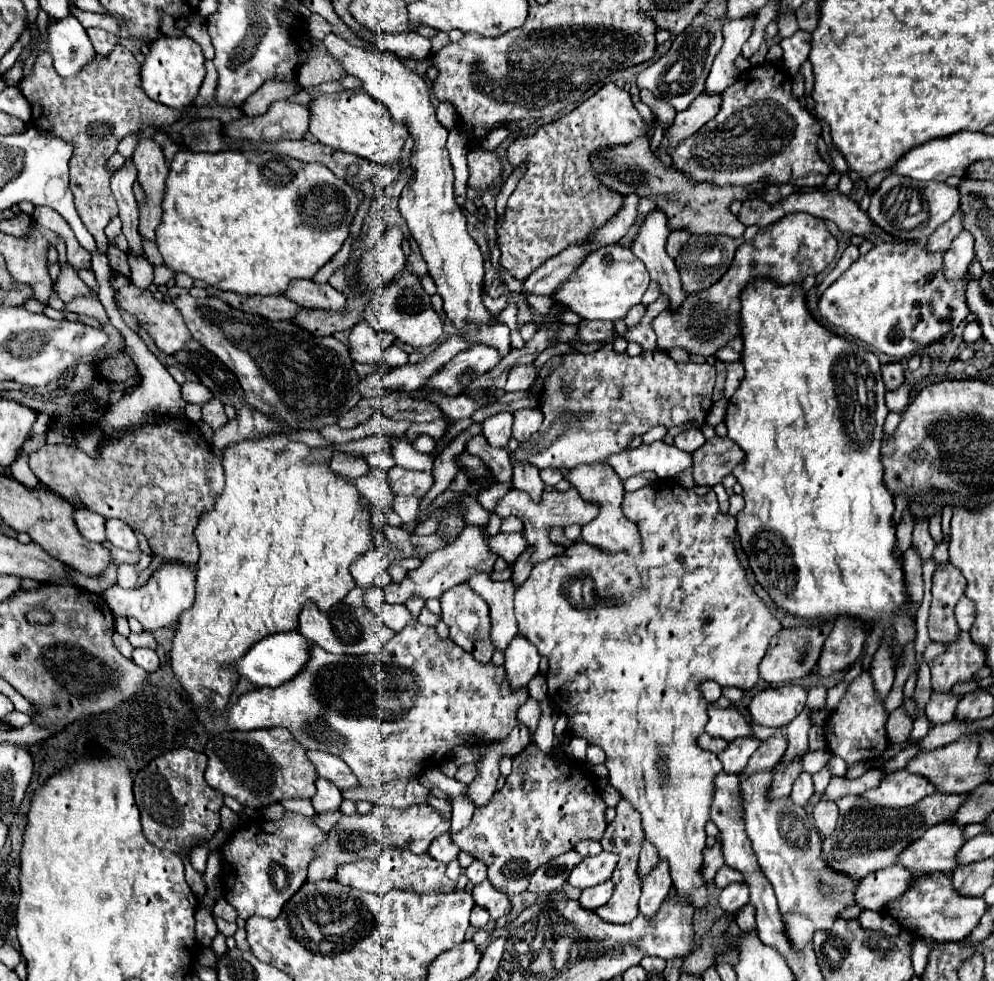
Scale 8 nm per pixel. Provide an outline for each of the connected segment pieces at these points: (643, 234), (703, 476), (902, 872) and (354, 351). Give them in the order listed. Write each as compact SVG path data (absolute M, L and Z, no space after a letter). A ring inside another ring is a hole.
M655 209L645 217L645 223L641 225L641 231L631 249L645 263L651 281L657 281L661 293L669 297L669 309L677 311L687 299L687 293L681 285L675 261L665 253L665 241L669 233L671 229L667 225L665 213Z
M713 437L693 453L693 477L697 485L717 485L735 465L745 461L743 449L729 437Z
M901 863L881 869L877 873L869 873L863 877L855 889L855 905L871 911L879 911L891 897L905 893L905 885L909 885L909 877L913 873L905 869Z
M359 321L351 329L349 337L349 351L353 361L365 363L365 365L383 365L383 351L393 343L391 333L377 333L365 325L365 321Z

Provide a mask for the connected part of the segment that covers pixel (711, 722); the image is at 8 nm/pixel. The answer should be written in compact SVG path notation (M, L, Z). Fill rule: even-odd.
M715 703L707 705L707 725L705 725L705 733L715 735L715 737L725 737L727 741L733 741L735 737L741 735L749 735L749 721L745 721L745 717L733 709L721 709Z

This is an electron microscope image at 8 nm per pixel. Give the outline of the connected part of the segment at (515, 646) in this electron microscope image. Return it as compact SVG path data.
M517 633L509 649L505 649L505 669L513 689L527 685L539 673L539 651L529 645L521 633Z

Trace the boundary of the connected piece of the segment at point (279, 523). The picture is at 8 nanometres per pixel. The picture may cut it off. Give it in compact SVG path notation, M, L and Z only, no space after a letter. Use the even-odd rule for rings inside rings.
M269 435L269 437L257 439L257 441L241 441L241 443L233 443L227 449L223 449L223 469L225 469L223 493L217 497L213 511L203 513L203 517L195 529L195 537L197 537L199 549L201 549L201 557L197 561L197 585L195 585L197 597L195 597L193 607L187 609L185 613L181 613L181 617L177 621L175 637L173 637L173 647L171 647L171 669L173 669L175 677L179 679L183 693L189 697L189 701L195 707L205 707L211 715L223 713L225 705L229 703L229 695L233 693L235 685L241 679L239 673L233 673L233 667L229 667L229 665L235 665L263 637L273 635L273 633L283 633L283 631L295 631L299 627L297 615L301 611L301 605L305 605L307 601L313 601L319 611L329 611L335 603L339 603L355 587L355 581L349 571L351 563L359 557L359 553L365 553L373 547L373 537L369 531L371 515L369 515L369 511L361 509L357 489L351 487L337 473L333 473L327 463L307 465L305 459L307 459L309 451L311 451L311 447L307 447L303 443L287 441L283 435Z

